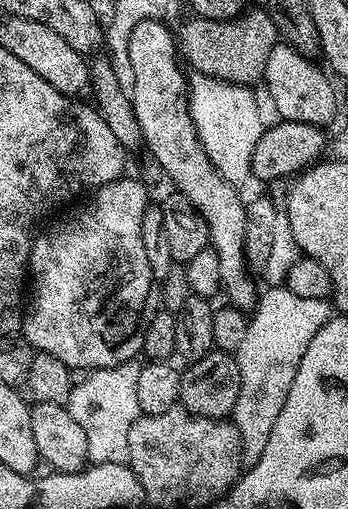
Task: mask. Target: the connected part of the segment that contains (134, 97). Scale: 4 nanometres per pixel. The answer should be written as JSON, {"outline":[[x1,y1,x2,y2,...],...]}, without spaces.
{"outline":[[157,18,143,20,141,24,137,24,137,28,133,28,133,36,129,38,129,61,133,63,133,77,136,79,129,97,133,104,133,112,137,116,137,124,141,128,143,146,155,157,156,164,163,166,164,172,171,177,171,182,175,185,172,187,186,196,193,205,201,204,201,208,205,208,205,212,211,216,209,224,213,224,213,230,207,230,207,237,209,246,215,250,220,265,222,293,226,295,230,290,249,290,249,284,243,280,243,274,245,273,245,276,253,276,253,274,247,264,245,244,241,244,241,232,246,232,247,206,244,200,242,202,239,199,240,191,232,186,209,160,197,136,195,121,191,115,191,105,187,103,189,78,186,73,183,75,184,67,181,65,177,38,173,30,166,26,167,24,166,21]]}

